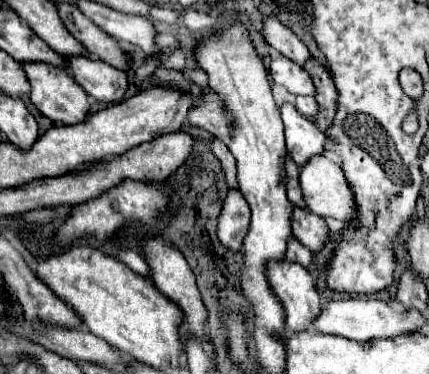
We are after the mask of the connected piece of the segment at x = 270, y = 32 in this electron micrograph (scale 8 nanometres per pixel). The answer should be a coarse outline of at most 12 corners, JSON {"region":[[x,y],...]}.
{"region":[[275,16],[265,18],[271,48],[299,66],[311,58],[307,46]]}

